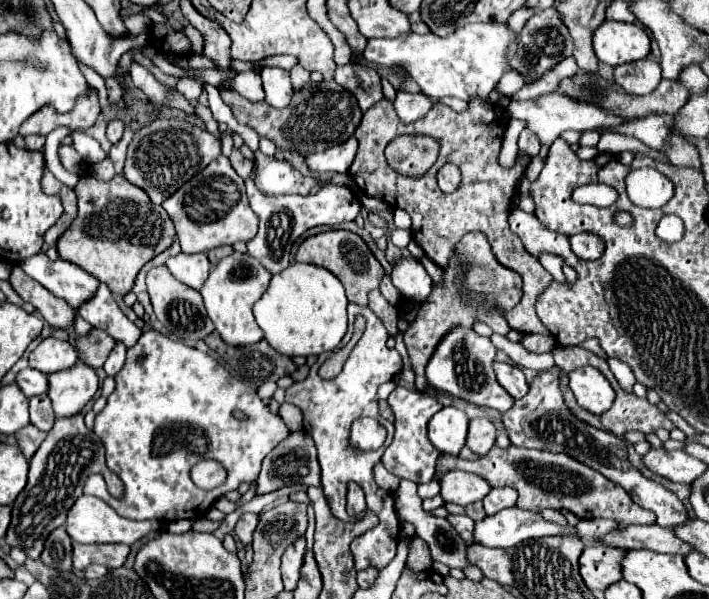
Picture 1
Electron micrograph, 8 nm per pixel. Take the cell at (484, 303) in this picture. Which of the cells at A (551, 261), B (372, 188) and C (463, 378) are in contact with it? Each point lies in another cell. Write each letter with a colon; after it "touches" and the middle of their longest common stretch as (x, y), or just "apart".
A: apart
B: touches (501, 264)
C: touches (437, 346)

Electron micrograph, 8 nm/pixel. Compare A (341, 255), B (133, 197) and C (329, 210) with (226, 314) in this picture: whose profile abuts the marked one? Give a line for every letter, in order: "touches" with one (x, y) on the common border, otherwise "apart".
A: apart
B: apart
C: touches (260, 263)

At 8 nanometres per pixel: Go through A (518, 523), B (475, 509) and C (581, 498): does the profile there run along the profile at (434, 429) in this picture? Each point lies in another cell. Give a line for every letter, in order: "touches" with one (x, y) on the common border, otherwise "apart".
A: apart
B: apart
C: touches (449, 454)

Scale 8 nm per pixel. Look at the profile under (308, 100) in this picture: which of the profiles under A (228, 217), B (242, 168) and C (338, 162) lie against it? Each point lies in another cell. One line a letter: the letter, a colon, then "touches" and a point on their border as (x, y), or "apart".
A: apart
B: apart
C: touches (334, 144)

